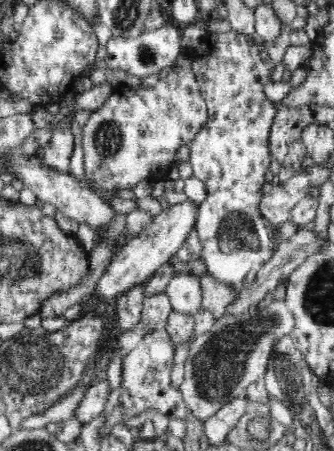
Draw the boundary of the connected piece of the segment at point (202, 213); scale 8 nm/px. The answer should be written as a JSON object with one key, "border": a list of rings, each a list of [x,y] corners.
{"border":[[[295,17],[293,23],[283,26],[280,37],[275,42],[265,42],[269,59],[263,61],[259,57],[259,49],[251,43],[251,37],[235,32],[205,33],[201,43],[191,48],[193,74],[197,77],[202,96],[208,107],[207,121],[197,131],[190,143],[190,162],[194,176],[198,177],[206,189],[206,197],[200,202],[196,219],[197,237],[201,240],[199,259],[207,266],[207,273],[221,281],[223,285],[230,285],[236,294],[245,286],[245,277],[253,273],[253,269],[261,269],[268,263],[278,248],[275,240],[276,226],[261,213],[260,203],[265,183],[270,156],[269,133],[275,117],[275,105],[265,95],[265,85],[271,81],[273,69],[284,61],[285,53],[291,46],[290,35],[293,30],[305,28],[305,19]]]}

